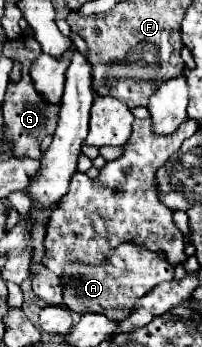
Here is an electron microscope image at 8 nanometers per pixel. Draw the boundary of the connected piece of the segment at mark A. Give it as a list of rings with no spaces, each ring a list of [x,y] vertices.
[[[121,243],[113,253],[109,253],[109,265],[89,267],[89,265],[65,265],[63,273],[73,273],[73,277],[61,277],[65,307],[77,313],[103,313],[113,321],[129,317],[131,305],[149,293],[157,283],[173,279],[173,267],[165,261],[161,253],[153,253],[135,243]]]

